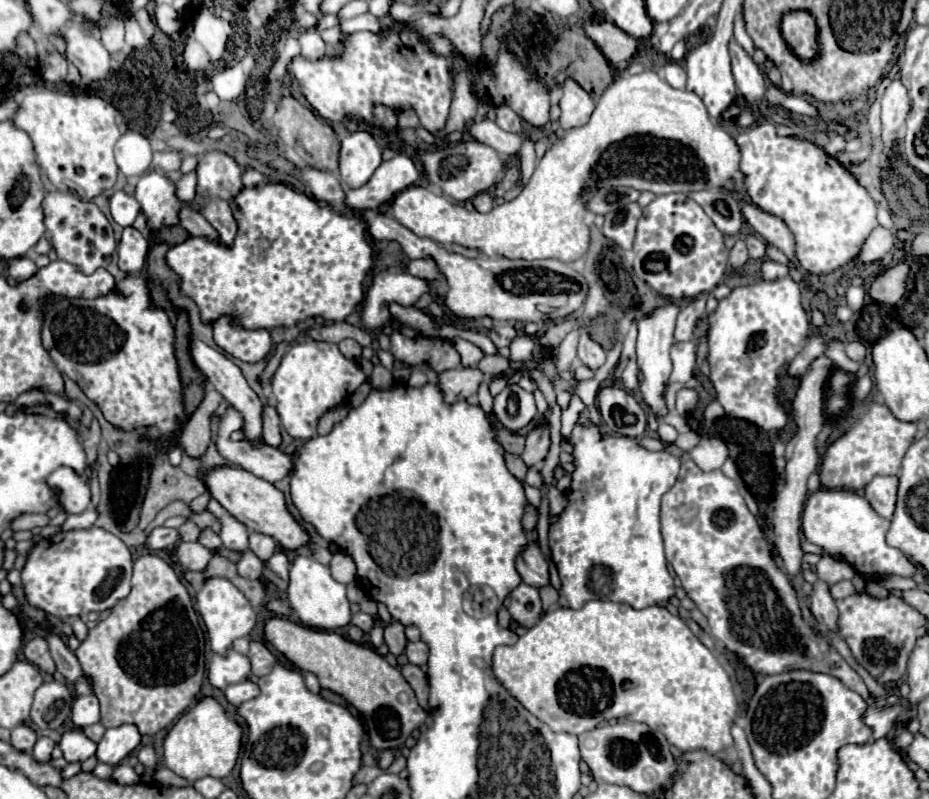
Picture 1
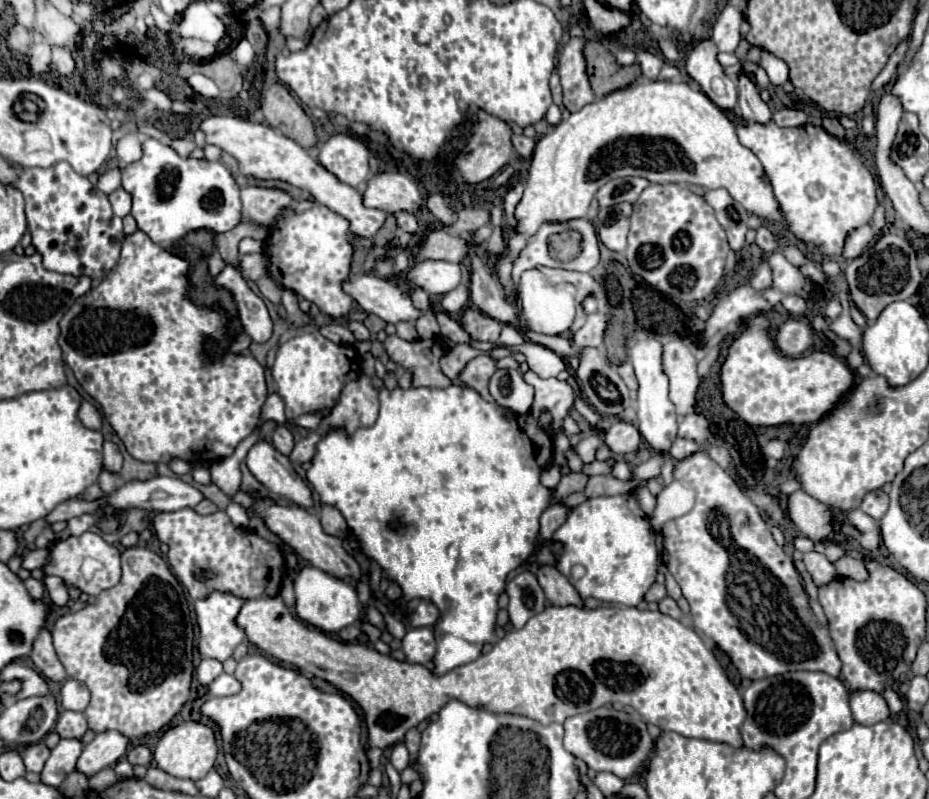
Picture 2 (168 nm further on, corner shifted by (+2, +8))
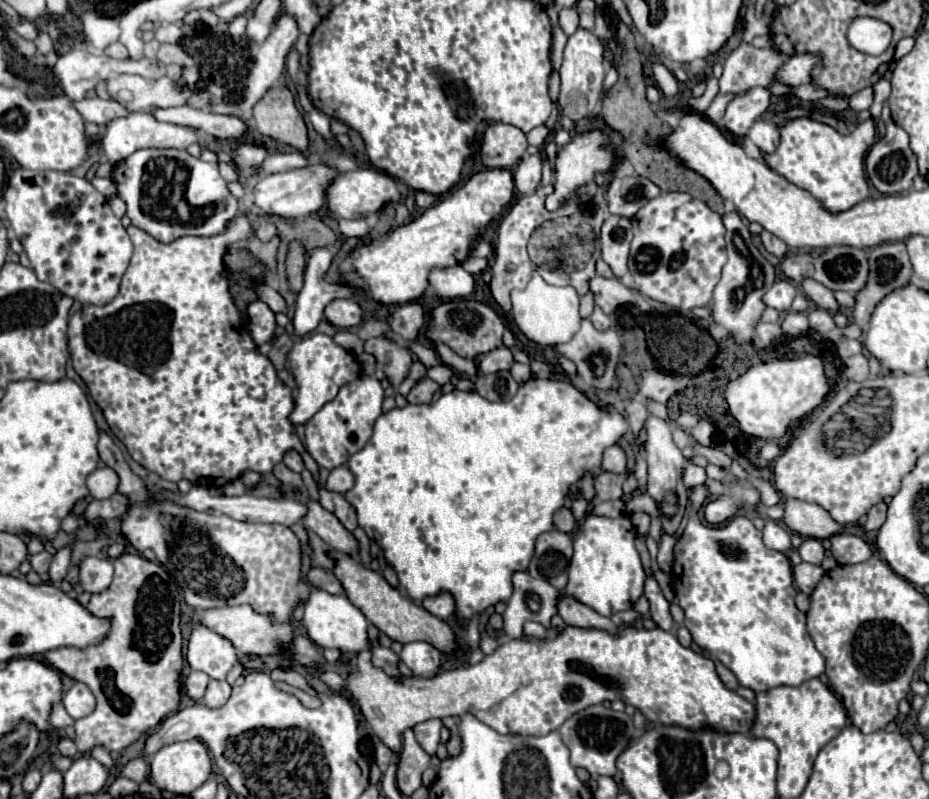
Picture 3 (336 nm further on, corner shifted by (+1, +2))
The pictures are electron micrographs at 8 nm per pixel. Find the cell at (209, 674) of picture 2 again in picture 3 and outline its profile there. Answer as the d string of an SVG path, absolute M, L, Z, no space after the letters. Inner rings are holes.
M191 671L187 681L185 681L185 689L187 689L187 695L195 701L201 701L203 695L205 695L205 689L209 685L211 677L209 675L203 675L203 671Z

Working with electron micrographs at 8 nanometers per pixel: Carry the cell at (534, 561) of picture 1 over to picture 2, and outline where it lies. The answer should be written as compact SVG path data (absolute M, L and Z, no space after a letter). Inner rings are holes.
M542 567L536 571L536 577L544 589L546 599L552 605L556 605L556 607L566 607L566 605L584 607L578 591L570 585L570 581L556 567Z

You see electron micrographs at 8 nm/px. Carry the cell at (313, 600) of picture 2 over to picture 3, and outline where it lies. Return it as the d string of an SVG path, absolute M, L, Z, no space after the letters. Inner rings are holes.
M313 589L305 603L303 625L309 637L321 647L337 647L343 653L359 653L367 647L367 617L345 595L331 595L323 589Z

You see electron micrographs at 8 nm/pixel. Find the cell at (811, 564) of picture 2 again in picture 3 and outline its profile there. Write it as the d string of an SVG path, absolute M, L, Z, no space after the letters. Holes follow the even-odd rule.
M803 539L803 545L799 547L799 555L805 563L821 565L821 561L825 557L825 549L819 539Z

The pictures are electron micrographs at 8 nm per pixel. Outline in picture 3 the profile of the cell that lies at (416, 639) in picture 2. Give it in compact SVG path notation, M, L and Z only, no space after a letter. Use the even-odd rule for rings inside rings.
M425 641L405 643L401 651L401 661L419 677L433 677L441 665L441 653Z

